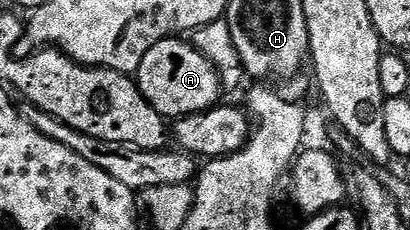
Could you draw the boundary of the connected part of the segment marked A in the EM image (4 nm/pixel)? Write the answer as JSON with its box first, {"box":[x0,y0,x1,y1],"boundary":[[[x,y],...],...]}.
{"box":[138,38,222,118],"boundary":[[[184,38],[160,40],[158,46],[149,50],[146,58],[142,58],[138,83],[141,94],[150,102],[150,106],[154,106],[154,110],[158,110],[165,118],[207,112],[217,107],[219,100],[216,99],[222,93],[221,77],[215,65]]]}

